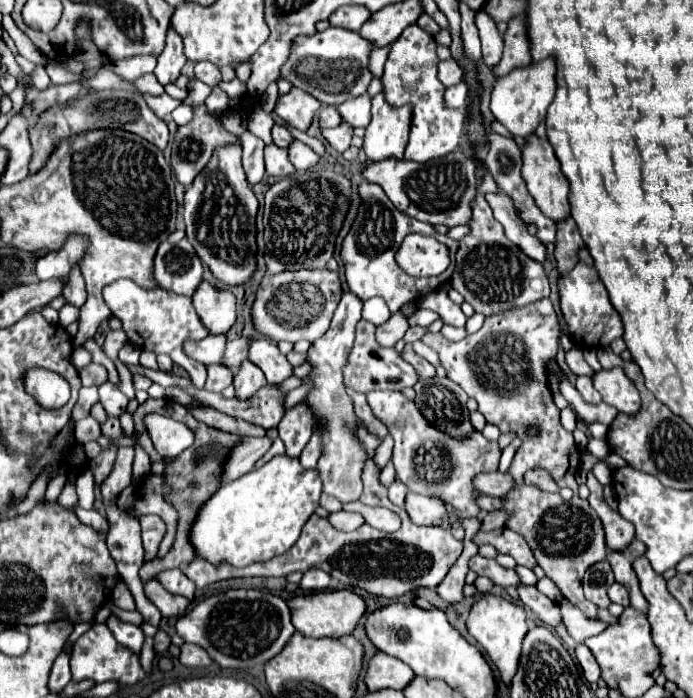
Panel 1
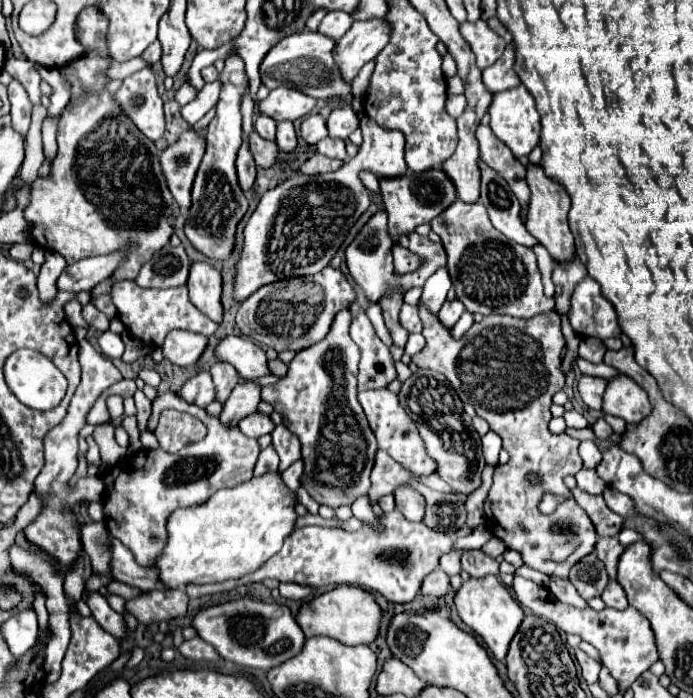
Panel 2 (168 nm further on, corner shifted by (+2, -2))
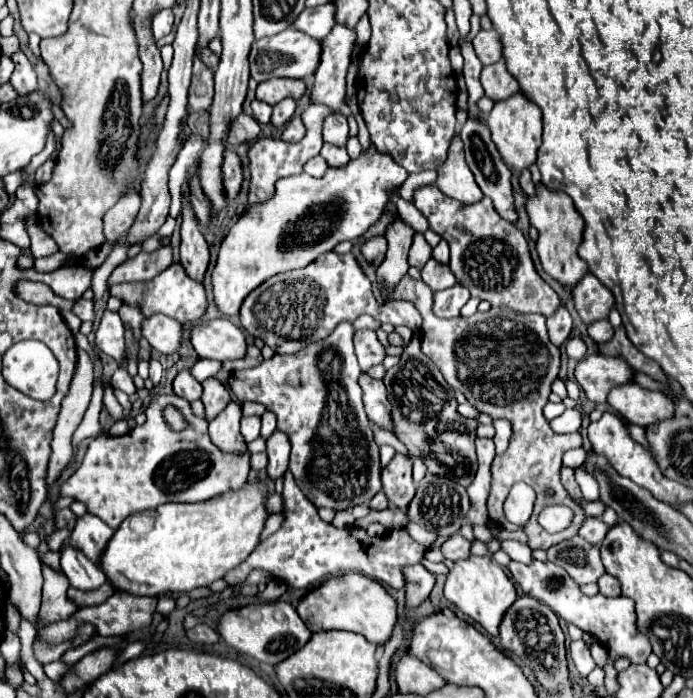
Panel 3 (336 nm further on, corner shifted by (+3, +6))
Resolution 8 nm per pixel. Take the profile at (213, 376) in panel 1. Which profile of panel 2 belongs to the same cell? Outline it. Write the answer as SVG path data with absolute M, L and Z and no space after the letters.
M199 372L197 376L189 378L181 390L179 396L189 402L189 404L197 404L201 408L205 408L209 402L213 402L215 394L213 394L213 386L211 386L211 374L207 372Z

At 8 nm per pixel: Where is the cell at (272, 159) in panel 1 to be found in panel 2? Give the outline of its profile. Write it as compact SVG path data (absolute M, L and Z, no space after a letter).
M257 132L249 134L249 152L259 168L269 168L275 164L275 158L277 158L275 142L263 140Z

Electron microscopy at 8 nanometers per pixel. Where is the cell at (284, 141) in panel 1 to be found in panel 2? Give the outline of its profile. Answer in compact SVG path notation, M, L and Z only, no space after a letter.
M259 114L259 118L255 120L255 130L265 140L275 140L275 126L277 122L265 114Z

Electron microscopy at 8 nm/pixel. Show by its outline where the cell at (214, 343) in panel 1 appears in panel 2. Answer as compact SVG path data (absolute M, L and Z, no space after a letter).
M171 330L161 346L163 356L177 366L191 366L199 360L207 346L207 338L187 330Z

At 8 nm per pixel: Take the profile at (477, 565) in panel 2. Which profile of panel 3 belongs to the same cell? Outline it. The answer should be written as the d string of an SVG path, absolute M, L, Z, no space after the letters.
M454 534L452 538L448 538L444 544L442 544L442 552L448 560L452 562L458 562L462 558L468 558L470 556L470 542L466 538L462 538L460 534Z

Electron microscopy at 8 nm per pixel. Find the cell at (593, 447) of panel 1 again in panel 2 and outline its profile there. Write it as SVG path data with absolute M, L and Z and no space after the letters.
M575 408L573 410L567 410L565 414L563 414L563 418L565 418L565 422L567 422L567 426L573 426L573 428L585 428L589 422L585 420L585 416L581 414L581 412L577 412Z

